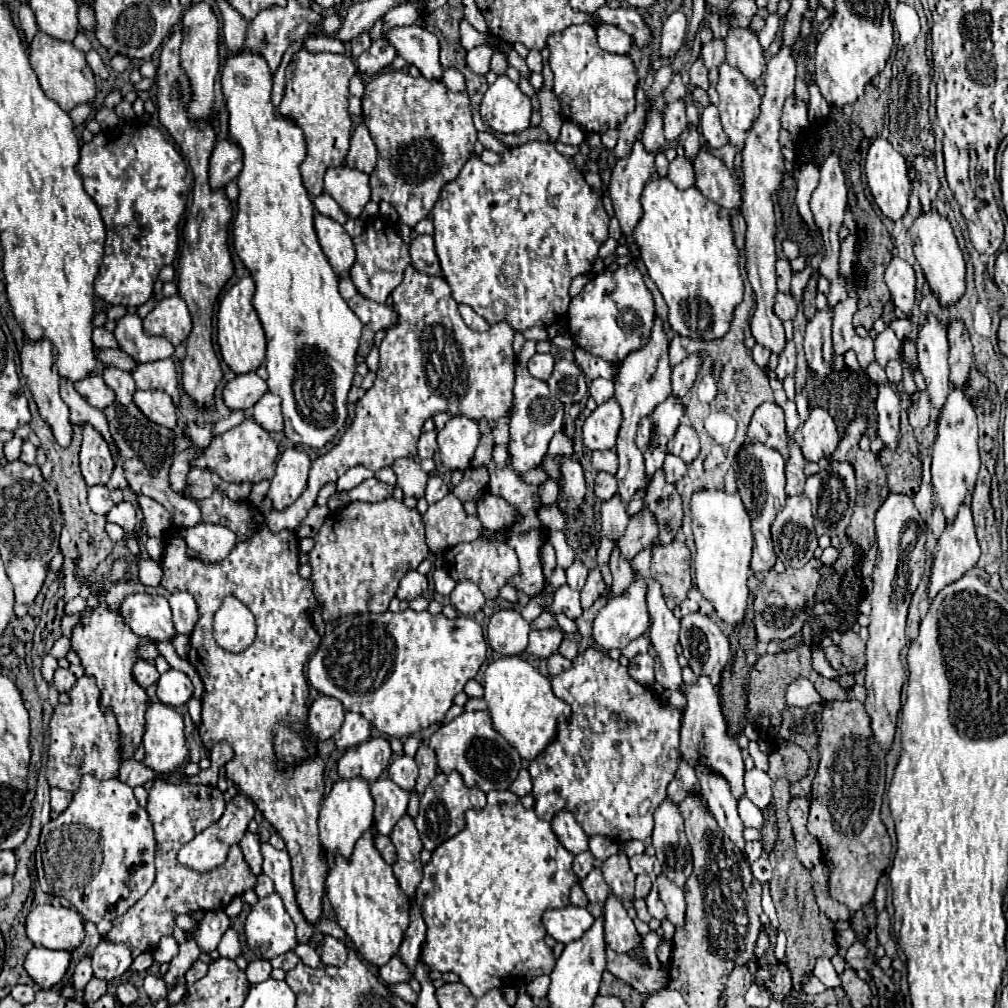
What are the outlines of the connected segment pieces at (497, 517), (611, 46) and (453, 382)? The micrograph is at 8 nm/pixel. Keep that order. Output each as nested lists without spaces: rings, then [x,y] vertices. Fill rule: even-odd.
[[[485,492],[477,500],[477,518],[483,522],[485,528],[499,530],[499,528],[511,526],[511,522],[515,522],[519,514],[515,514],[515,508],[507,504],[503,498]]]
[[[601,24],[597,26],[597,40],[599,40],[599,46],[605,50],[605,52],[613,52],[613,54],[629,54],[631,50],[631,38],[619,30],[617,26],[607,26],[607,24]]]
[[[413,266],[405,270],[405,278],[393,290],[391,298],[397,324],[381,342],[381,362],[375,384],[357,400],[355,418],[339,442],[313,462],[307,490],[287,506],[287,510],[263,514],[265,524],[273,532],[281,532],[283,528],[295,530],[315,504],[319,488],[335,482],[347,468],[363,464],[379,470],[391,466],[397,458],[415,458],[423,422],[439,412],[451,416],[463,414],[471,420],[485,418],[491,428],[499,418],[511,416],[515,386],[515,352],[511,342],[515,330],[507,322],[499,322],[487,332],[471,330],[463,322],[457,302],[451,300],[447,280],[443,276],[421,274]]]

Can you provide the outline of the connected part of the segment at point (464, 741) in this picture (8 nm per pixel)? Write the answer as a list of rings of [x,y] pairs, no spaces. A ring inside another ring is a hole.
[[[465,710],[449,724],[441,724],[437,730],[433,730],[429,746],[431,750],[435,750],[437,766],[443,774],[451,774],[453,770],[457,770],[467,786],[477,786],[483,792],[507,790],[521,770],[521,756],[499,732],[495,732],[487,710]]]

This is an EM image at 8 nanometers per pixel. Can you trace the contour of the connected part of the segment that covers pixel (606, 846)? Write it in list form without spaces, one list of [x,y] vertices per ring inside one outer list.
[[[597,835],[589,837],[589,850],[596,859],[605,861],[609,856],[618,852],[619,845],[611,838]]]

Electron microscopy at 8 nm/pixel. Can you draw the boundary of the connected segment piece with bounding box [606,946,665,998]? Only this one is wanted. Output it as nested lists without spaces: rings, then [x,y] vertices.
[[[609,946],[606,947],[606,969],[623,982],[631,984],[645,998],[665,986],[663,970],[653,970],[645,964],[639,964],[631,960],[629,954],[615,954],[615,950],[611,950]]]

